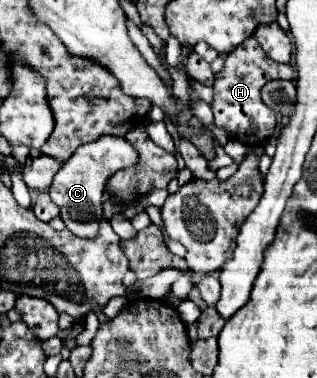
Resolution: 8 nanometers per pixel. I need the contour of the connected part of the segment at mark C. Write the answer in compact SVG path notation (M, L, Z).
M99 137L99 141L91 145L81 145L57 171L49 195L51 199L61 207L61 219L65 227L79 235L79 237L95 237L99 231L99 221L103 219L103 207L101 207L101 195L105 189L105 183L121 169L133 167L139 161L139 153L133 149L131 143L123 141L123 137Z

